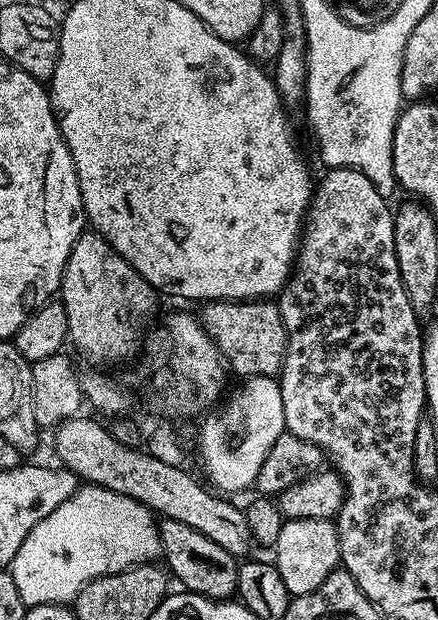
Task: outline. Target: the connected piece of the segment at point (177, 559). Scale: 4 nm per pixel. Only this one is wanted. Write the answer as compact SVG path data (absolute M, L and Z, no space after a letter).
M163 518L158 527L161 552L170 568L168 571L184 585L182 587L186 591L216 600L227 600L236 595L239 571L236 555L225 552L219 544L214 544L191 525L172 518Z

